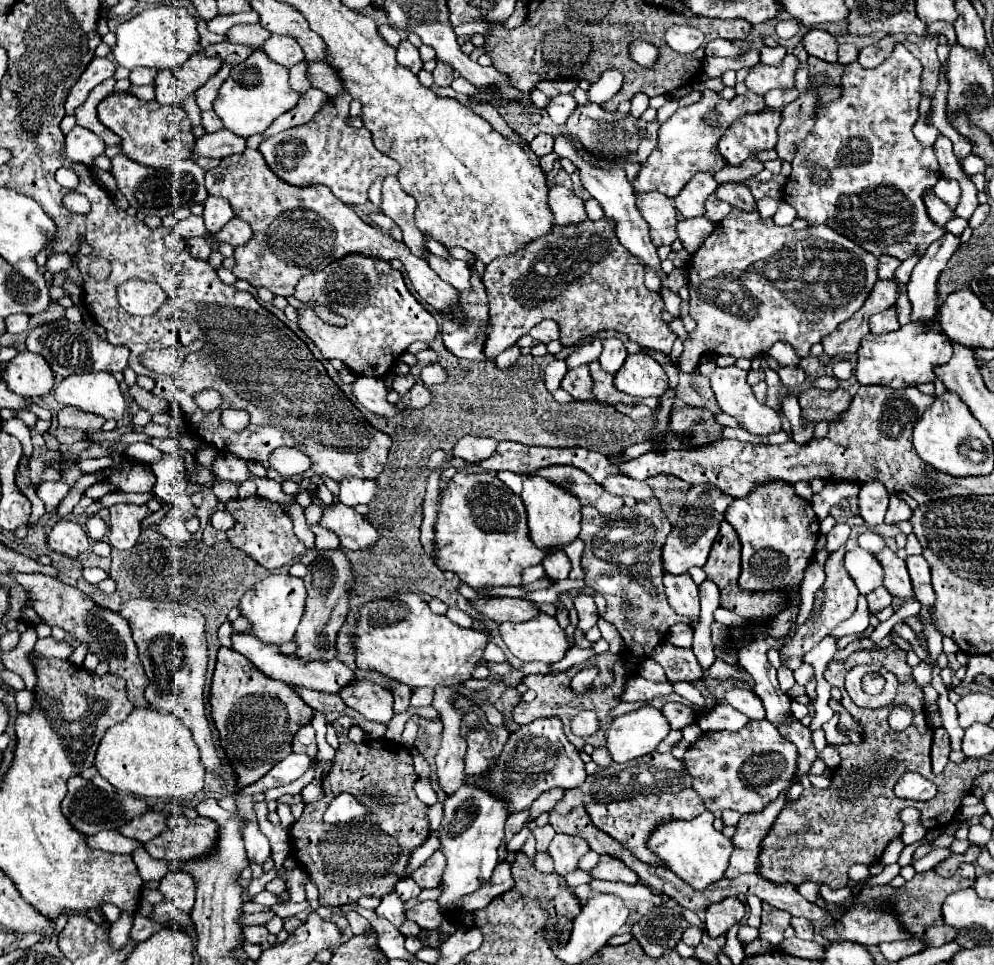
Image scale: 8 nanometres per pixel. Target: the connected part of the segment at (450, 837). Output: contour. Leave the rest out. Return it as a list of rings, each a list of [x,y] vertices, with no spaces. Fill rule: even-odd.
[[[461,785],[449,799],[445,799],[445,817],[439,827],[441,851],[447,857],[447,867],[441,879],[443,895],[437,901],[441,913],[461,909],[459,899],[471,891],[477,891],[491,877],[495,865],[499,863],[497,851],[503,843],[507,817],[507,801],[475,785]]]

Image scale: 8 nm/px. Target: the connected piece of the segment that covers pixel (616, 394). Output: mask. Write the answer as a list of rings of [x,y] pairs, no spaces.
[[[593,361],[591,363],[591,375],[593,375],[593,395],[607,403],[607,405],[617,405],[617,403],[623,403],[623,405],[629,405],[629,407],[635,407],[635,405],[647,405],[651,409],[659,407],[659,399],[657,397],[631,397],[623,391],[619,391],[615,385],[613,385],[613,375],[607,375],[601,367],[599,367],[599,361]]]

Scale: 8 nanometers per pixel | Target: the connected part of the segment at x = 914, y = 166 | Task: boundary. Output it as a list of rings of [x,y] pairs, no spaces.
[[[895,45],[891,57],[879,67],[863,69],[857,61],[847,65],[841,79],[841,99],[829,103],[825,109],[819,107],[811,135],[797,143],[793,171],[787,179],[783,199],[797,211],[799,219],[805,219],[809,225],[827,225],[877,257],[893,255],[901,261],[917,249],[919,255],[923,255],[935,239],[945,235],[943,227],[935,227],[935,223],[927,219],[923,205],[923,191],[933,187],[941,177],[939,165],[933,147],[923,147],[911,131],[919,119],[921,71],[923,65],[919,59],[903,45]]]

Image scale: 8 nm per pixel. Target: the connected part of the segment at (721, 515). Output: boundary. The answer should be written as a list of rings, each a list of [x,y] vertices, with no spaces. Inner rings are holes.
[[[693,485],[687,491],[687,501],[681,511],[677,527],[671,529],[667,543],[663,545],[663,567],[671,573],[685,573],[689,567],[703,567],[707,561],[707,555],[711,551],[711,545],[719,533],[719,525],[725,519],[727,507],[735,501],[735,497],[723,493],[719,487],[711,485]]]

